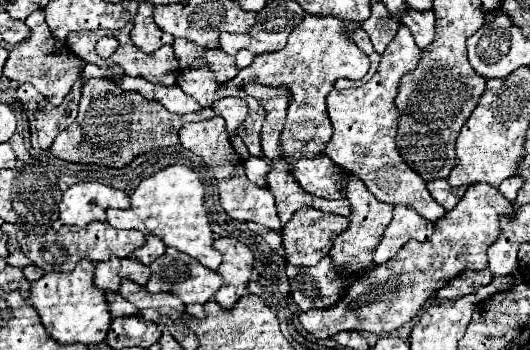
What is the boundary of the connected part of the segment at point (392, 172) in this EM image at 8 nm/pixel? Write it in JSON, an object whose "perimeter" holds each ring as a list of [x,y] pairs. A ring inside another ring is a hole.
{"perimeter":[[[401,24],[397,36],[387,44],[381,56],[381,64],[369,82],[359,88],[333,90],[327,96],[327,112],[333,124],[333,136],[327,142],[325,154],[337,166],[357,174],[379,202],[387,202],[393,206],[411,206],[421,216],[435,223],[445,215],[445,209],[431,198],[423,178],[403,162],[395,144],[399,126],[399,110],[395,106],[395,98],[399,92],[401,78],[417,68],[421,60],[419,56],[421,52],[413,42],[409,28]]]}

